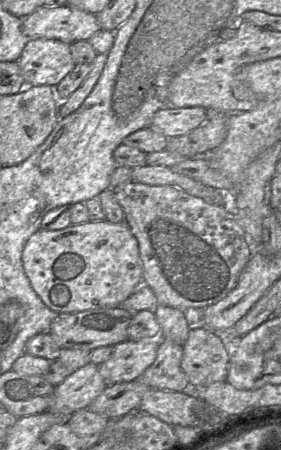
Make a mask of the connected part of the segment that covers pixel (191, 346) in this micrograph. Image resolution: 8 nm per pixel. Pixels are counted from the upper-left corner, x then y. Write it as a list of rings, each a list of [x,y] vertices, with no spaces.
[[[208,328],[189,331],[183,345],[181,368],[191,387],[204,387],[227,380],[230,356],[216,332]]]

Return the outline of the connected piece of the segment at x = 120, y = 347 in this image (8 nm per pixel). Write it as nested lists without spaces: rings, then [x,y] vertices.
[[[160,335],[153,340],[126,340],[115,345],[110,359],[99,365],[107,386],[139,380],[157,356]]]

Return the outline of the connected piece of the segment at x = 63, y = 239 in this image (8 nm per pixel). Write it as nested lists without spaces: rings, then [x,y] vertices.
[[[88,221],[60,230],[38,230],[24,245],[22,264],[33,290],[59,314],[117,307],[143,283],[138,241],[125,221]]]

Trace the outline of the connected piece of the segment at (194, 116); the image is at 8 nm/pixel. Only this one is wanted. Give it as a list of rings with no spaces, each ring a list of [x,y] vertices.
[[[166,107],[156,113],[149,127],[167,138],[180,137],[203,125],[209,115],[203,107]]]

